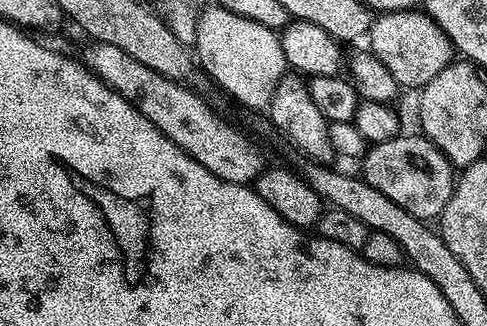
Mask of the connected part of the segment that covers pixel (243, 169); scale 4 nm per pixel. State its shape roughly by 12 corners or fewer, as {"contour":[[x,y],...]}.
{"contour":[[113,45],[84,64],[206,171],[264,172],[255,143],[187,84]]}

